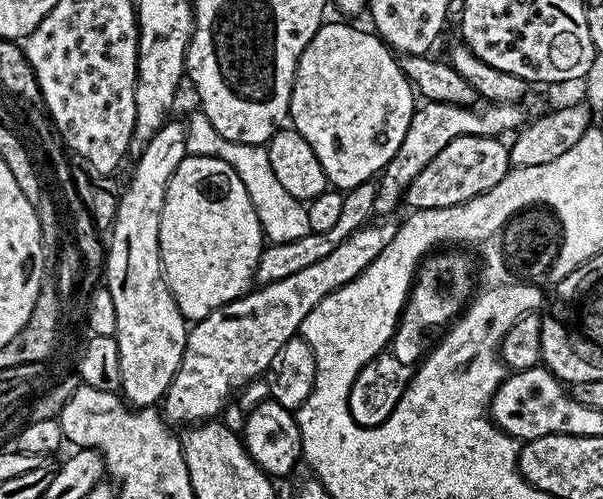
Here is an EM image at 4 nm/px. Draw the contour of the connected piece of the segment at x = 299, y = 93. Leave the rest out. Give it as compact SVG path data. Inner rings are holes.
M322 23L320 30L307 42L303 54L297 63L291 102L289 103L289 120L291 126L303 138L307 138L319 166L323 166L325 177L337 190L348 190L368 184L395 158L407 126L415 111L415 89L403 74L398 57L388 44L372 31L364 32L361 28L352 28L352 23Z

